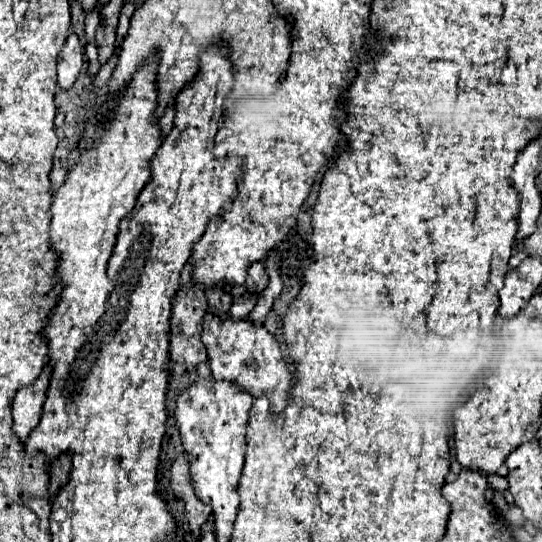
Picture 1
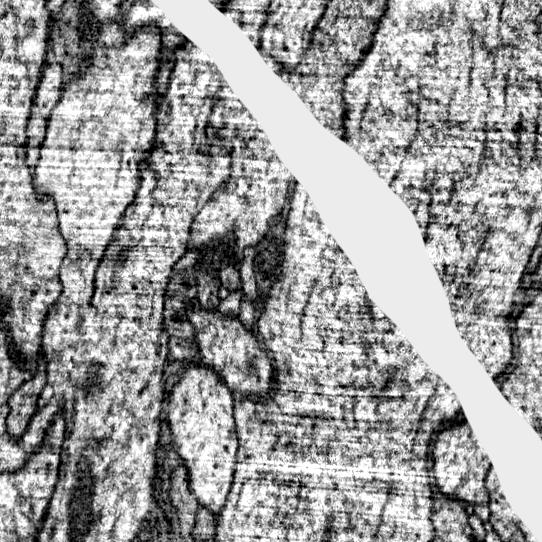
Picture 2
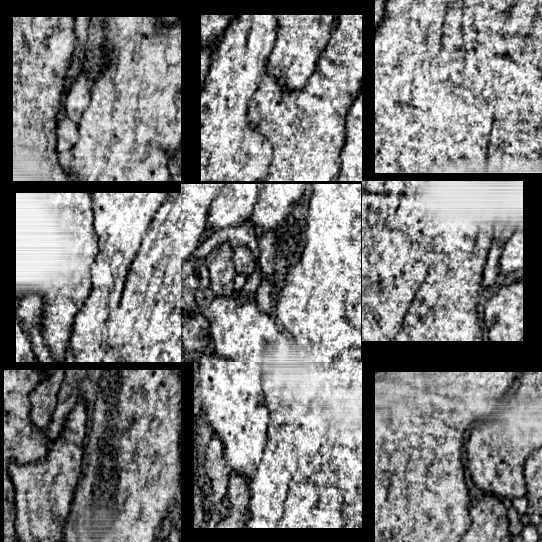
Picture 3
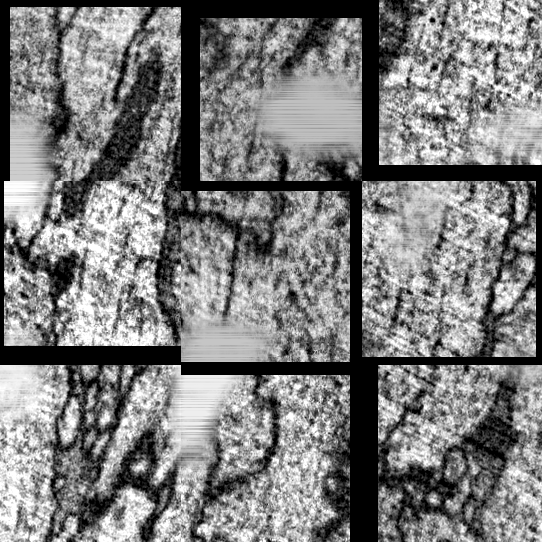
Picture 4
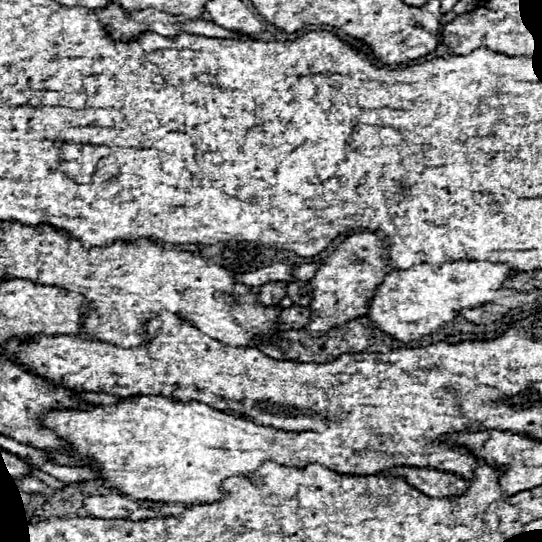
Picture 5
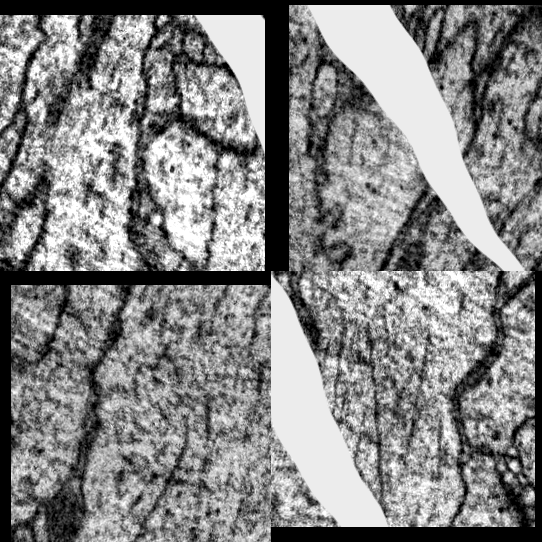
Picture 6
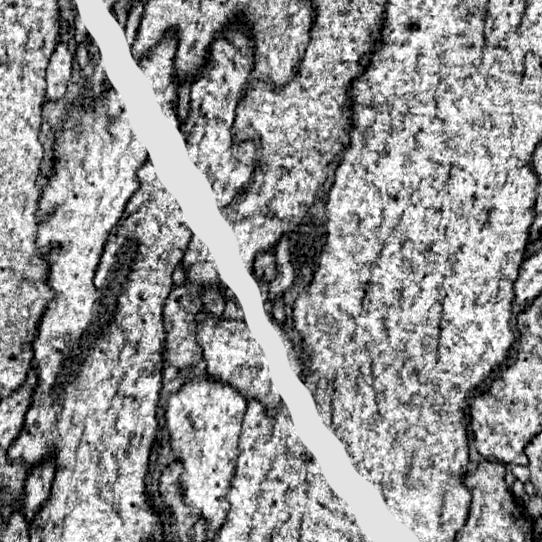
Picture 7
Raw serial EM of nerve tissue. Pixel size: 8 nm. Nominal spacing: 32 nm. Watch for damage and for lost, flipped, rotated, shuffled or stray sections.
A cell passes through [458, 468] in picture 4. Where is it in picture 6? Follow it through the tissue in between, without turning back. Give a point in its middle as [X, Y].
[23, 540]

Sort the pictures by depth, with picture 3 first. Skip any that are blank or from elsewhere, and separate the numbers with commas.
3, 2, 5, 6, 7, 1, 4

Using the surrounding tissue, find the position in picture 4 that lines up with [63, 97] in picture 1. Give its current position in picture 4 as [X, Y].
[62, 462]

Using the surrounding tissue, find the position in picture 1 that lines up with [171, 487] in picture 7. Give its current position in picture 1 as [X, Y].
[185, 478]

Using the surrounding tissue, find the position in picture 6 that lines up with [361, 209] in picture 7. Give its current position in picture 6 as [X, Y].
[120, 486]

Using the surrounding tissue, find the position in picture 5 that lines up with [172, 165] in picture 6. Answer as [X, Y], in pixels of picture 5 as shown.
[416, 311]

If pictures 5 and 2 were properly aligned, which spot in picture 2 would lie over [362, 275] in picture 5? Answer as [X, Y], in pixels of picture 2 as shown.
[236, 373]

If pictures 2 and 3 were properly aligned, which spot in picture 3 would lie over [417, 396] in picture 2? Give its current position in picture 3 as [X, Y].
[450, 390]

